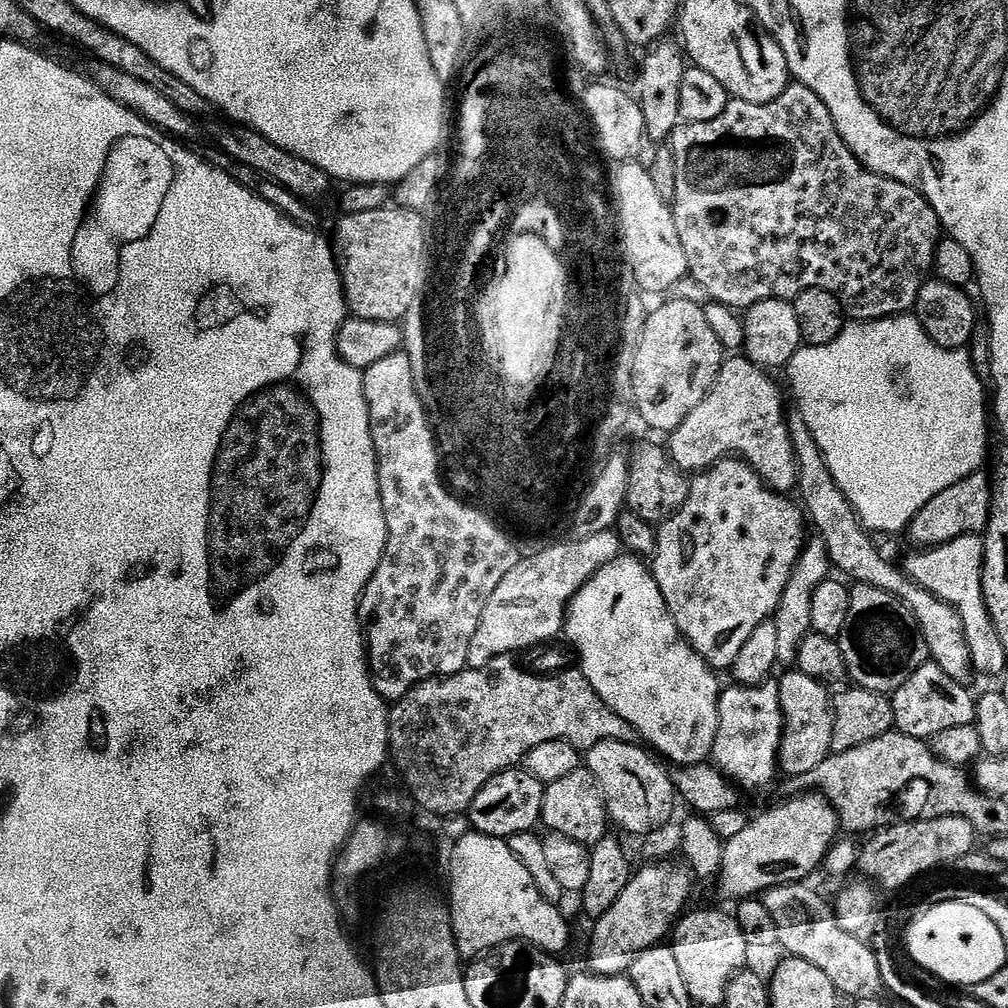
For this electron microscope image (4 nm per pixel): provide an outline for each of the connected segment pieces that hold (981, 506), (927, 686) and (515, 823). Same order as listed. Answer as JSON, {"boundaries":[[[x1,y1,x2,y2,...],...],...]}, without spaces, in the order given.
{"boundaries":[[[987,471,975,472,973,476,954,482,954,486,946,486,942,494,930,498,922,510,912,519,906,529,906,537,917,549,937,548,939,544,950,542,954,538,962,538,983,533,987,527,992,509,992,481]],[[923,664,917,672,910,674,910,678,906,678,900,689,891,693,895,731,928,742,934,734,942,734,942,730,973,723,976,718,976,700,968,690,965,685,950,678,950,674,946,674,946,670,937,664]],[[519,767,509,768,500,772,474,798,468,807,466,819,472,823,471,827,483,836,496,836,500,840,507,840,514,834,533,831,540,824,542,814,542,798,546,785,538,782,530,773]]]}

